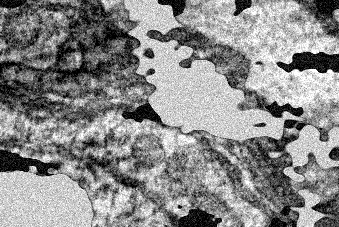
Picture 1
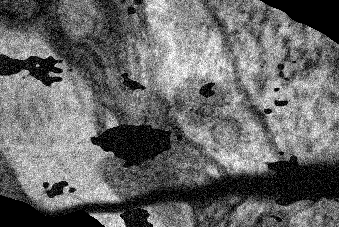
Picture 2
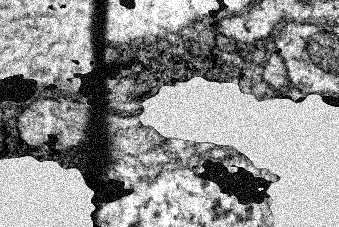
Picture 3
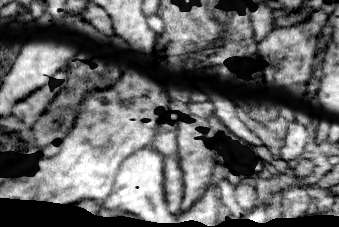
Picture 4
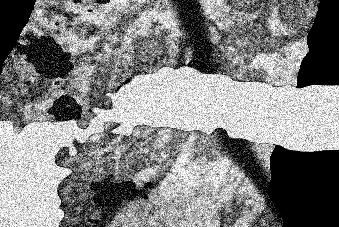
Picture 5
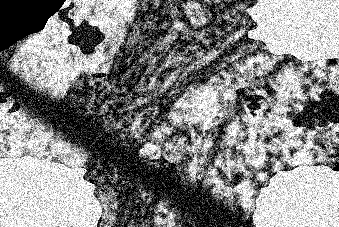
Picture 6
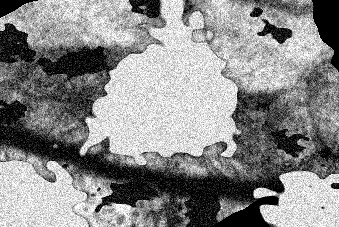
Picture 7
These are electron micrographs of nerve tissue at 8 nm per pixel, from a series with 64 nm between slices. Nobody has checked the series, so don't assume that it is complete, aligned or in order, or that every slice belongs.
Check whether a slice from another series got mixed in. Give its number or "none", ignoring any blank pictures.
4

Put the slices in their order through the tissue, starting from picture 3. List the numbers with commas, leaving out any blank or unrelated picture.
3, 6, 1, 2, 5, 7

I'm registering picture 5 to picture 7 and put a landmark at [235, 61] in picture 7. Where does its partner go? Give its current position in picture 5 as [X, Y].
[156, 222]

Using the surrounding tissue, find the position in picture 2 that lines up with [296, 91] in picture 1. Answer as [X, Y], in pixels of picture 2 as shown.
[67, 129]

